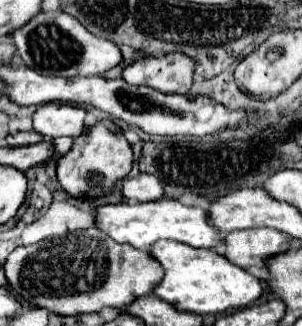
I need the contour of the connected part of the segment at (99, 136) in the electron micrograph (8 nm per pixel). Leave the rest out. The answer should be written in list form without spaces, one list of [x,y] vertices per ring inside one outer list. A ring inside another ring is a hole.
[[[100,120],[74,138],[72,148],[58,160],[58,182],[68,194],[76,198],[96,198],[108,194],[118,180],[126,178],[130,168],[132,148],[122,130],[112,120]]]

